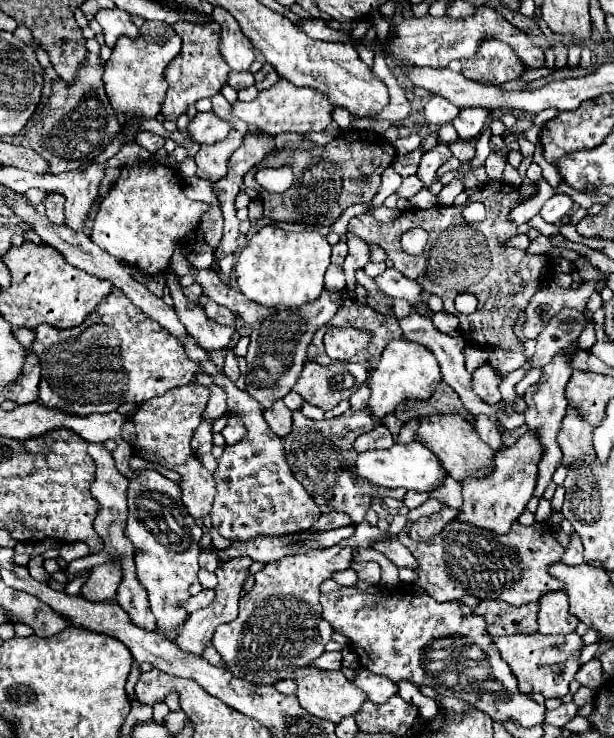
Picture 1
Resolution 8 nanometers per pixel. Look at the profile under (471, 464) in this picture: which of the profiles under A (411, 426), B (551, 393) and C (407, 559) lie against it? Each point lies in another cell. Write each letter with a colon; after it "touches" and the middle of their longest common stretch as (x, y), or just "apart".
A: touches (417, 429)
B: apart
C: apart

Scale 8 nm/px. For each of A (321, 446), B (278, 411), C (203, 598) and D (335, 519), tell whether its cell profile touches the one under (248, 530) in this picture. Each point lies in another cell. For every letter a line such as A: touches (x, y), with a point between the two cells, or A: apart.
A: touches (297, 479)
B: touches (268, 426)
C: apart
D: touches (315, 522)

